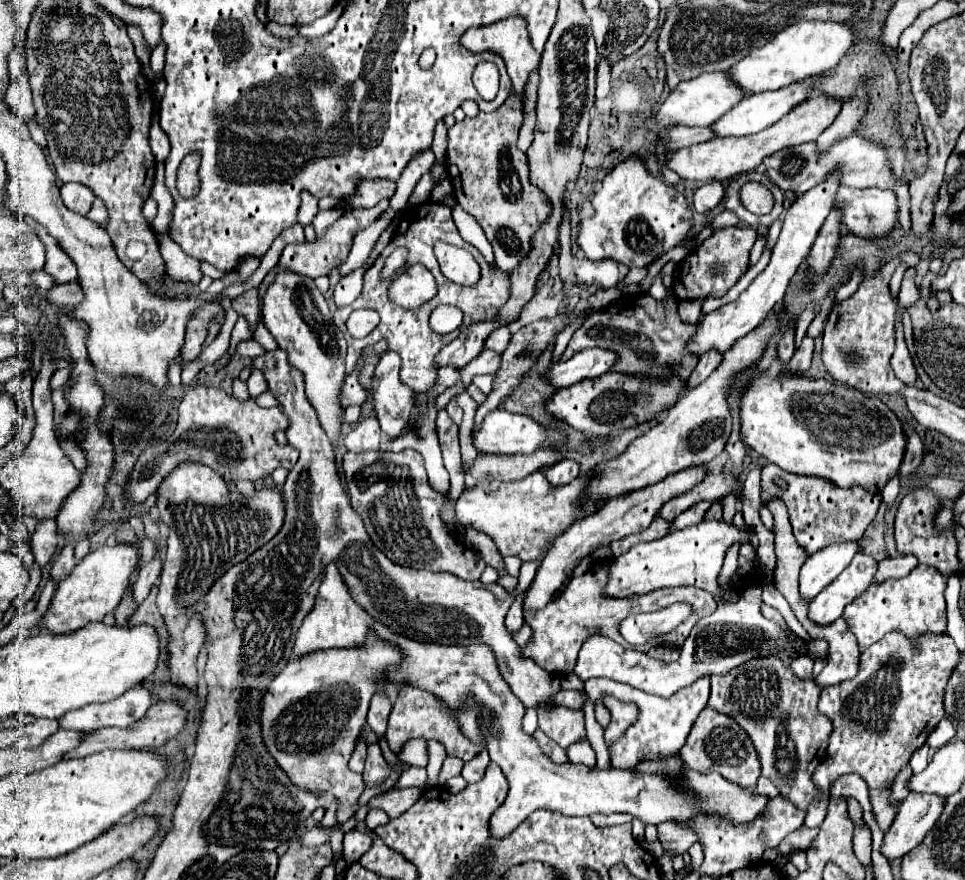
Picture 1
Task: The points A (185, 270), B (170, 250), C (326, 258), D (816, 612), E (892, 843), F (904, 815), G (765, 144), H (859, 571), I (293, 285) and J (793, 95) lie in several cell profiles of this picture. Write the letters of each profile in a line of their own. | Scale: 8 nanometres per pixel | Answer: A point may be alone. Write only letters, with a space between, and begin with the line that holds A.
A B
C
D H
E F
G
I
J

